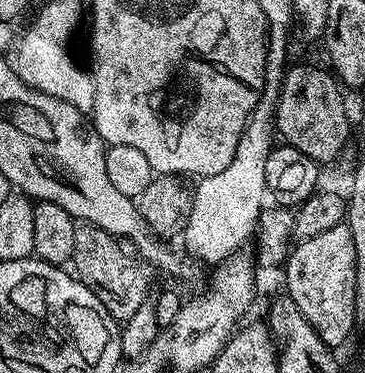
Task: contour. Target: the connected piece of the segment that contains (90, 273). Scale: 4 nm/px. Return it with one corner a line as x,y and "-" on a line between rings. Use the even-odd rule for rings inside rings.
78,226
75,233
75,253
71,260
72,270
76,278
89,287
95,297
99,297
109,318
124,321
135,317
135,313
139,313
139,305
150,298
149,275
144,266
146,264
116,235
98,227

